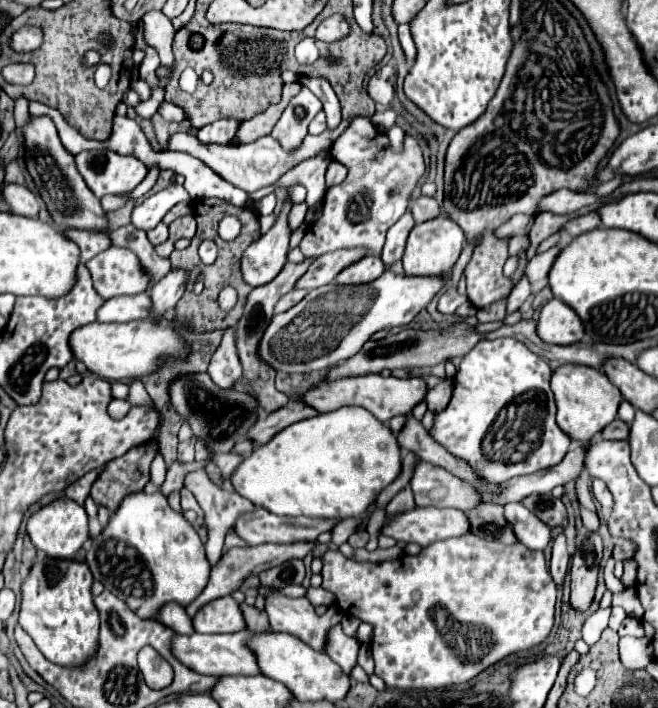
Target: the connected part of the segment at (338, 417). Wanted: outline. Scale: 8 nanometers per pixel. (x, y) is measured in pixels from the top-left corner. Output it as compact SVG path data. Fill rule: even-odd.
M346 406L334 412L318 414L310 420L300 420L278 432L270 442L254 448L254 452L232 474L232 484L238 494L242 494L260 508L274 512L276 516L346 520L360 518L376 500L376 496L400 476L400 472L400 446L392 430L372 418L366 410Z

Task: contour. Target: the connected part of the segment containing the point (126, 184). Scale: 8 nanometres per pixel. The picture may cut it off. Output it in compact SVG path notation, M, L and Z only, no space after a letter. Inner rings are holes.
M84 150L76 156L76 166L96 198L126 194L148 174L148 168L138 158L114 154L114 150Z

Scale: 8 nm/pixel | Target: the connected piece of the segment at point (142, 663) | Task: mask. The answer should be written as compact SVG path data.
M144 646L138 652L138 666L150 688L160 690L172 682L172 668L152 646Z

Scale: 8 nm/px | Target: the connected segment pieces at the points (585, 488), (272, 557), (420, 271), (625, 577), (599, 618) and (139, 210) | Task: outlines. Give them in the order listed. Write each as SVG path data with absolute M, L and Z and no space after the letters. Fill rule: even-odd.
M578 478L578 480L576 480L576 490L578 490L578 500L580 500L580 504L582 504L584 508L596 512L596 506L594 506L594 500L592 500L592 494L590 494L590 484L588 484L586 480Z
M310 542L310 544L262 544L262 546L234 546L230 548L226 554L222 554L222 558L218 560L218 564L214 564L212 568L212 574L210 574L210 580L206 584L206 588L202 590L202 594L190 604L186 606L186 614L190 618L194 618L194 614L206 606L208 602L216 600L216 598L222 598L222 596L228 596L236 590L240 590L242 582L248 578L248 576L258 576L260 572L268 570L268 568L274 568L286 560L292 560L292 558L304 558L312 548L316 546L316 542Z
M446 214L432 218L428 222L416 224L408 236L404 250L404 272L406 276L442 276L452 270L460 252L464 248L464 234L456 222L450 222Z
M632 558L624 560L624 574L622 574L622 582L624 582L626 586L632 586L632 584L636 582L636 568L638 568L638 566L634 566L634 560L632 560Z
M600 608L598 612L594 612L586 624L584 624L584 630L582 630L582 638L588 646L592 646L600 636L602 632L606 630L608 626L608 618L610 618L610 608Z
M172 184L164 188L162 192L138 202L132 210L132 224L148 232L150 228L156 228L156 224L160 224L160 220L172 206L184 200L190 200L190 194L184 190L184 186Z

